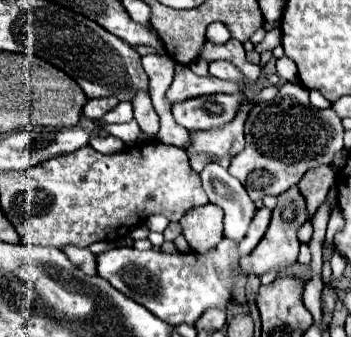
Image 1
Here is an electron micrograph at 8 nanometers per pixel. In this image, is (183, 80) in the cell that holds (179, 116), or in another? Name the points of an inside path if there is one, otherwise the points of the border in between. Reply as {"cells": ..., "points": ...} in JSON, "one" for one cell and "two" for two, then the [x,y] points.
{"cells":"two","points":[[171,105],[188,101],[192,98],[199,98],[203,95],[212,95],[219,93],[235,94],[241,92]]}

